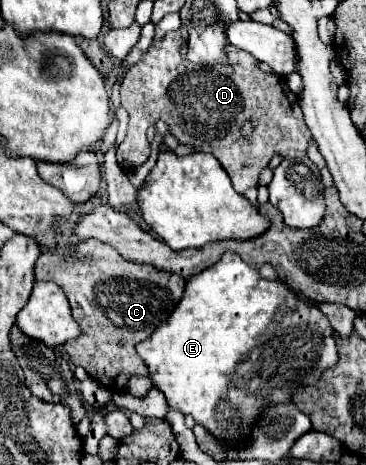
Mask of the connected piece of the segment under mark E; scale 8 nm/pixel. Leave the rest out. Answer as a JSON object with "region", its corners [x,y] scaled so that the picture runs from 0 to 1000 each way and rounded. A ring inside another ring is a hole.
{"region":[[[620,544],[587,570],[577,570],[571,578],[560,578],[544,591],[527,591],[522,600],[511,600],[511,617],[505,617],[500,643],[489,647],[489,660],[478,660],[467,686],[456,686],[440,703],[429,703],[391,738],[374,738],[369,751],[374,751],[380,768],[391,772],[396,789],[407,794],[407,811],[413,811],[418,832],[434,837],[451,849],[456,871],[484,880],[484,884],[495,884],[500,892],[527,892],[527,901],[544,914],[571,923],[609,953],[653,953],[675,935],[675,923],[686,918],[686,910],[697,910],[697,901],[708,897],[708,884],[719,884],[735,867],[790,862],[801,841],[817,828],[861,828],[872,819],[877,802],[921,781],[921,746],[915,746],[910,708],[904,708],[893,682],[866,660],[811,643],[773,609],[708,600],[708,583],[702,578],[680,574],[653,553],[620,553]]]}

